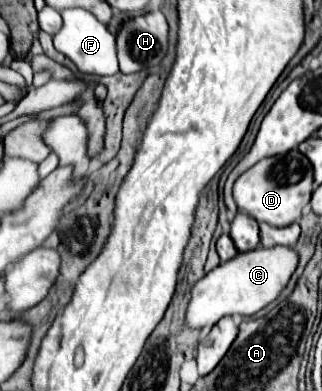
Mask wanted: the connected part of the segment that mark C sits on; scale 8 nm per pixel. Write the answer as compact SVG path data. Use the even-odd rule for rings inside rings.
M259 246L255 248L255 252L237 254L231 262L221 262L191 288L191 300L185 310L185 326L189 330L207 330L223 316L253 316L279 296L295 268L297 254L293 248Z

